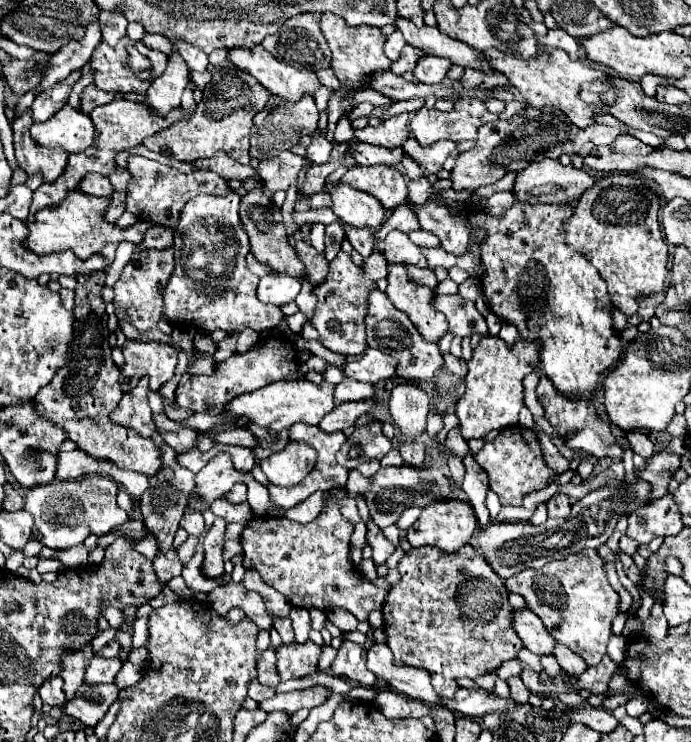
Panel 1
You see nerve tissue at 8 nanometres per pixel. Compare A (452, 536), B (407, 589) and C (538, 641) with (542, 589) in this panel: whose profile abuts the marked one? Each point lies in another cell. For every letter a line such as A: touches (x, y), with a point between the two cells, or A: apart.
A: apart
B: touches (506, 587)
C: touches (543, 624)

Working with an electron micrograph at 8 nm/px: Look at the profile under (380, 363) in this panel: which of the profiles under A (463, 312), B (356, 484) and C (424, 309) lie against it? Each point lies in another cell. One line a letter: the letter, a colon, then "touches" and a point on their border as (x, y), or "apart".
A: apart
B: apart
C: apart

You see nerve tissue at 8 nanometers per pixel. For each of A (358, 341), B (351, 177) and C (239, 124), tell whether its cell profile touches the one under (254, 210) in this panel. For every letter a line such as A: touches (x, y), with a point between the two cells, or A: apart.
A: touches (316, 303)
B: apart
C: apart

